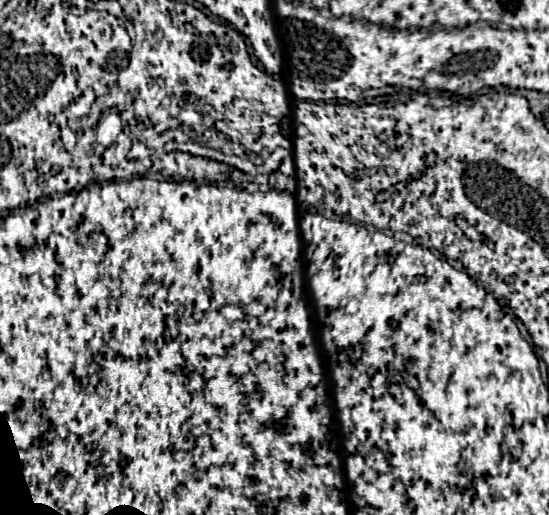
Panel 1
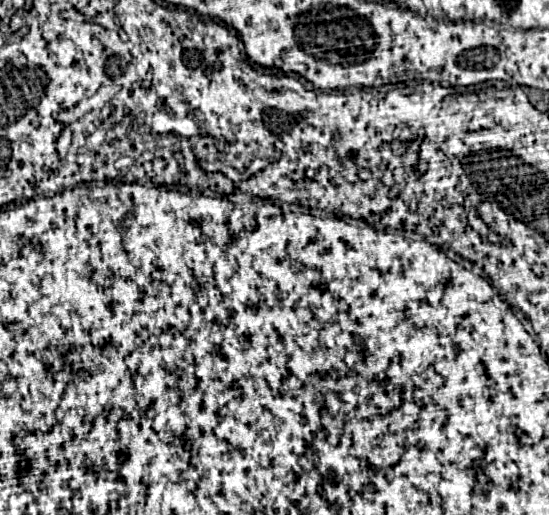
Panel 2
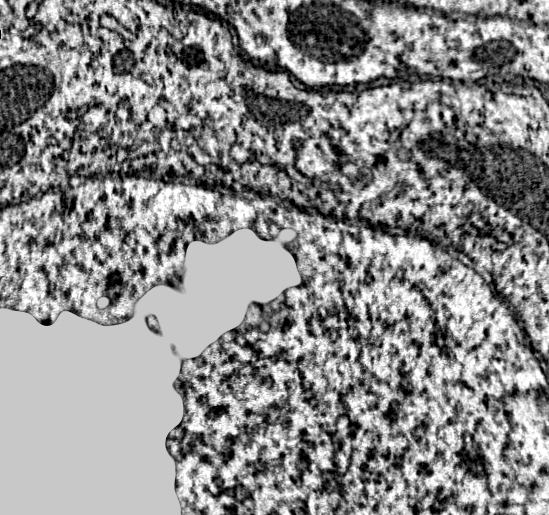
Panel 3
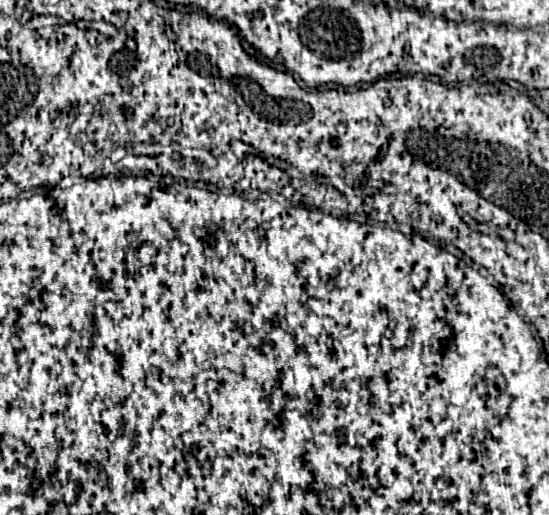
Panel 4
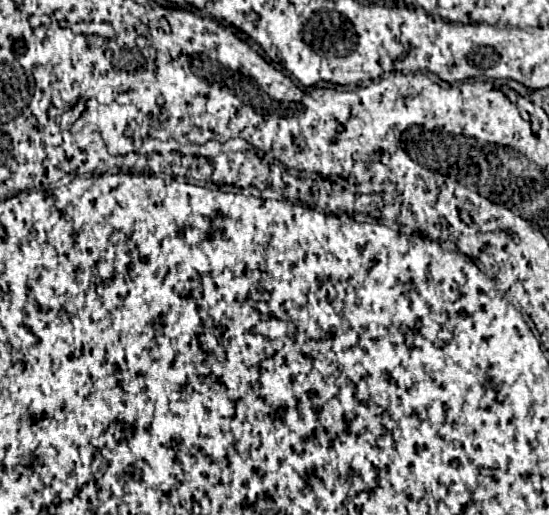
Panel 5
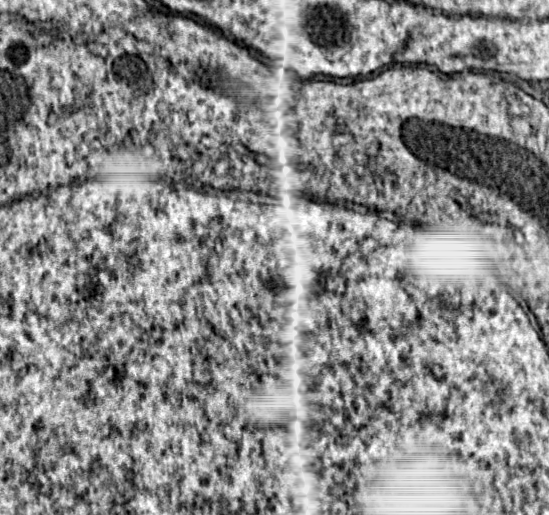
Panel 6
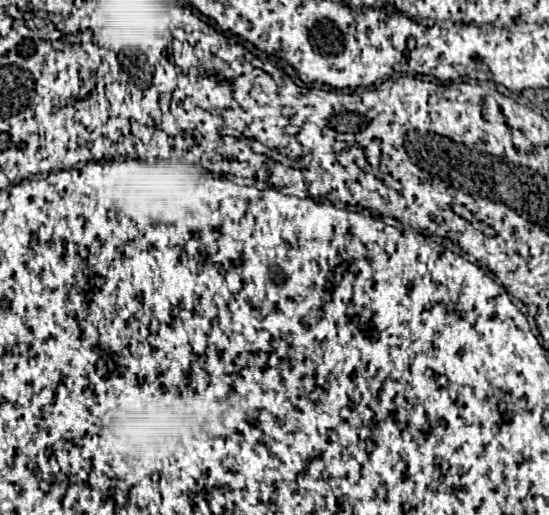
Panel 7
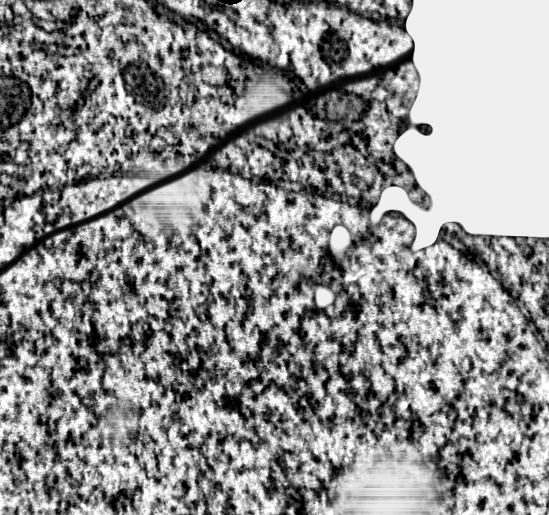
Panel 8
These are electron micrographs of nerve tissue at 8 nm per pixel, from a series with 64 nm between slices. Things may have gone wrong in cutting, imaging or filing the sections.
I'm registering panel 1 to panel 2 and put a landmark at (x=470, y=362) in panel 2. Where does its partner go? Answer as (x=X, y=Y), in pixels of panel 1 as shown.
(x=454, y=354)

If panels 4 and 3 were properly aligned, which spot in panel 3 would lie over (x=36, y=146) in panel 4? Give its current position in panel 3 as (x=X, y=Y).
(x=48, y=144)

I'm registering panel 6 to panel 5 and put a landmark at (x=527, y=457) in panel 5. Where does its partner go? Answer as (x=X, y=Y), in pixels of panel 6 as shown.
(x=527, y=450)

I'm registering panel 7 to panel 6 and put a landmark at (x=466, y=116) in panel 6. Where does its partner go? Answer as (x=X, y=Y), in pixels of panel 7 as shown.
(x=466, y=129)

